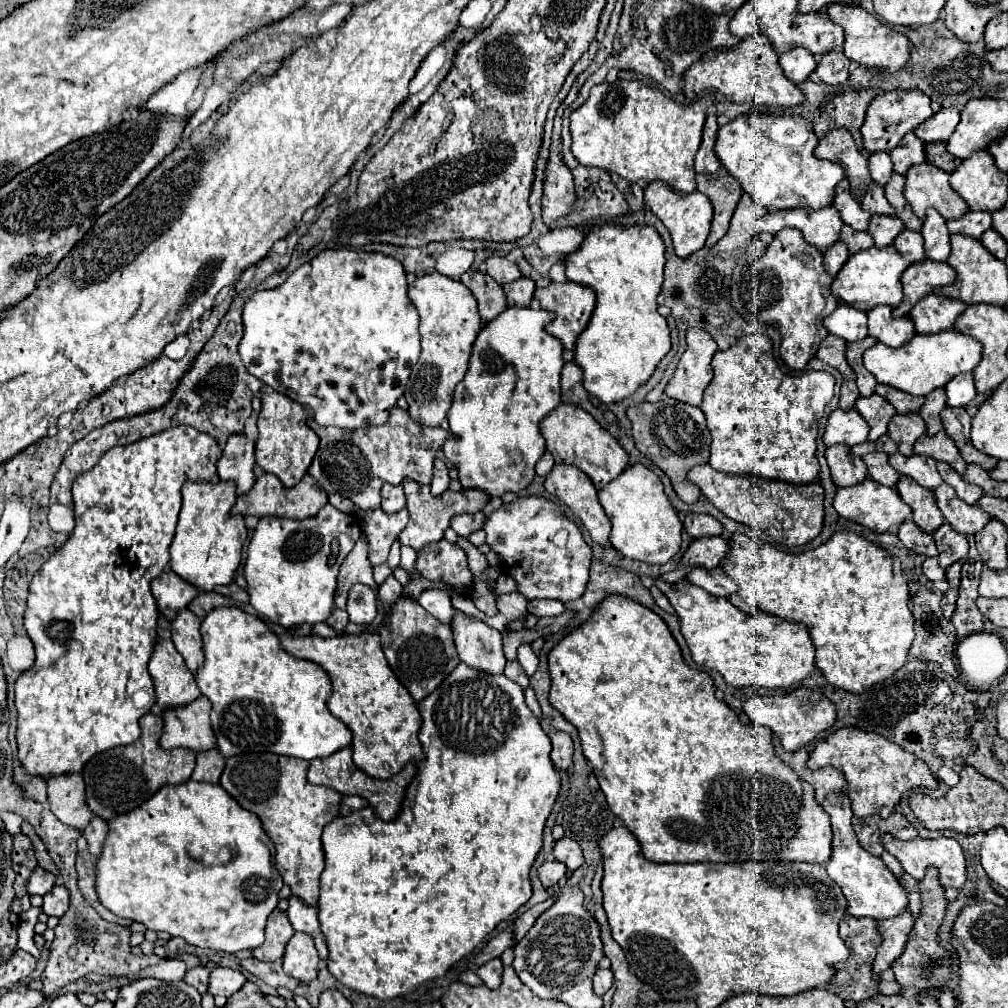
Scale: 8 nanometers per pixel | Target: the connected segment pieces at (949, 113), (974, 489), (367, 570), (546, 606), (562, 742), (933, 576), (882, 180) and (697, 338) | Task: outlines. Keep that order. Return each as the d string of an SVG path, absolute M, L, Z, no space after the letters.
M943 108L937 114L933 114L927 122L917 126L915 134L923 142L949 140L949 136L955 132L957 124L959 124L959 110L957 108Z
M937 462L937 470L941 474L941 478L957 492L957 496L967 502L967 504L977 504L977 500L983 496L983 490L975 484L967 484L949 464L945 462Z
M361 534L355 548L351 550L351 554L347 554L345 562L341 564L339 584L337 584L337 594L335 594L337 608L347 606L347 592L357 582L377 588L377 584L373 580L373 566L371 566L371 562L367 562L367 536L365 534Z
M531 600L527 610L535 616L559 616L565 606L563 602L555 602L555 600Z
M551 732L549 734L553 750L551 750L551 760L557 770L567 770L573 764L573 740L567 732Z
M927 558L927 560L923 562L923 574L925 574L931 582L945 580L945 570L939 566L937 558Z
M875 152L869 156L869 172L879 186L885 186L893 174L893 164L887 152Z
M703 328L687 330L687 350L683 352L673 378L669 380L665 394L685 404L699 406L703 390L713 378L711 358L717 352L715 340L703 332Z

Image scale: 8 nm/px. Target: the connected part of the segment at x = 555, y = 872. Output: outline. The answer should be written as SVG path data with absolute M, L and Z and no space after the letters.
M547 860L547 862L543 862L543 866L539 868L539 878L541 878L541 884L543 884L545 888L549 888L549 886L557 884L561 878L565 878L567 872L569 872L567 866L563 866L561 862L557 862L557 860Z

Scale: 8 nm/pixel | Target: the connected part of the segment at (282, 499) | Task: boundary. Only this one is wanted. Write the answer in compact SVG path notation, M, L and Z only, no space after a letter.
M261 474L255 482L255 486L237 498L231 514L253 514L257 518L261 516L279 516L279 518L293 518L293 520L303 520L307 516L315 516L323 506L327 504L327 492L309 476L305 474L303 480L293 486L293 488L285 488L281 484L281 480L273 474Z

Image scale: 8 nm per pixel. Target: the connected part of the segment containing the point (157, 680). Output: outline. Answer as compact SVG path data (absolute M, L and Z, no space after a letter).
M157 640L155 652L149 660L149 672L155 684L157 704L163 712L187 706L201 696L195 676L187 670L183 656L175 650L171 640Z

